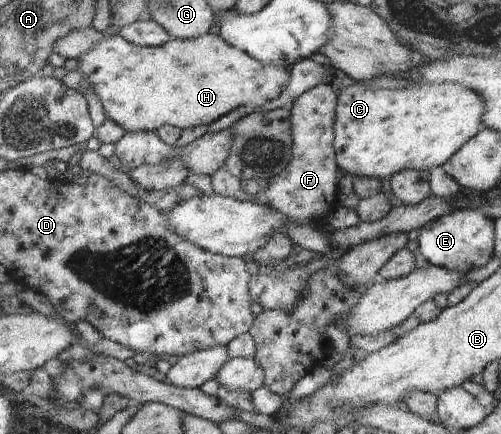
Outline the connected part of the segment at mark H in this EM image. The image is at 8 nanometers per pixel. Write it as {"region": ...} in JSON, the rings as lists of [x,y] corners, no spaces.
{"region":[[[209,32],[190,39],[172,39],[161,47],[137,45],[121,36],[111,36],[94,50],[77,60],[78,70],[94,86],[106,118],[114,120],[130,132],[157,132],[164,125],[182,130],[210,124],[239,106],[260,106],[264,100],[274,100],[289,81],[289,67],[282,62],[258,62],[240,49],[232,48],[222,38]]]}

